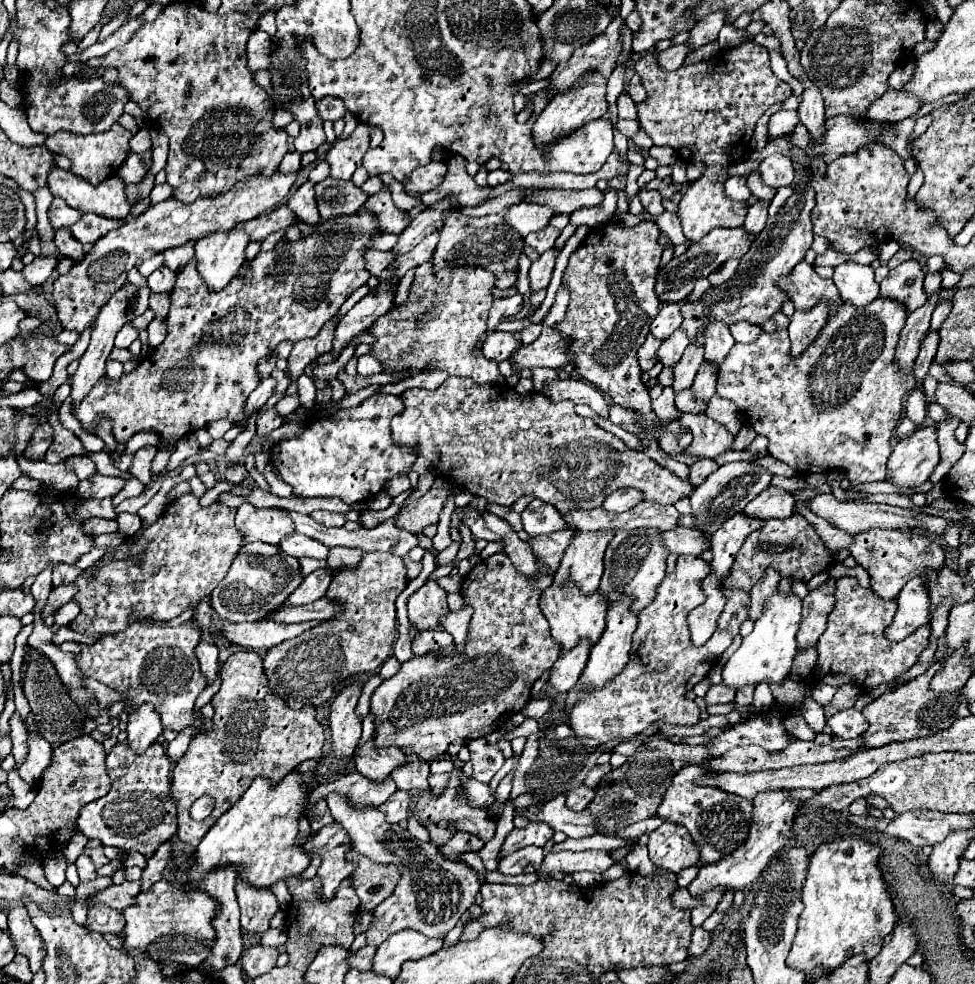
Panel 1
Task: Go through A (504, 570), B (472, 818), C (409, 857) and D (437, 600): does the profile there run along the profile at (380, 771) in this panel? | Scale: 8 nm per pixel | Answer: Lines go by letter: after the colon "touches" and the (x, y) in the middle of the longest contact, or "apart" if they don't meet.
A: touches (385, 747)
B: apart
C: apart
D: apart

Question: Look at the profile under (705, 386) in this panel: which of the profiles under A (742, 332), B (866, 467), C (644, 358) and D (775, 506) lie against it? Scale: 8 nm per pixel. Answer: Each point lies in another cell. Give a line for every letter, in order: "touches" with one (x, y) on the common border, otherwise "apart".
A: apart
B: touches (716, 380)
C: apart
D: apart

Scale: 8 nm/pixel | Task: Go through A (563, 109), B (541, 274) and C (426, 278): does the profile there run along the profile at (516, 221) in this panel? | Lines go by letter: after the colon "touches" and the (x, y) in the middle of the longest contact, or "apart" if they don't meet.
A: apart
B: apart
C: apart

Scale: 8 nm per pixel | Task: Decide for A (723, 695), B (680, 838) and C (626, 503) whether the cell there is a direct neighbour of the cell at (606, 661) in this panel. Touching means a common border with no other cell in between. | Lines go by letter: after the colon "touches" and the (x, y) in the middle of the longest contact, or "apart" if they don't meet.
A: apart
B: apart
C: apart

